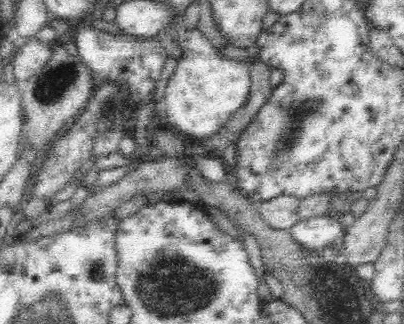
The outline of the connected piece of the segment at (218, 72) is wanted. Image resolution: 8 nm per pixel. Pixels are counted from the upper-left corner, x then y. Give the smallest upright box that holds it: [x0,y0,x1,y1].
[164,28,252,139]

